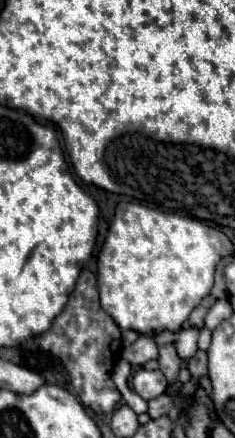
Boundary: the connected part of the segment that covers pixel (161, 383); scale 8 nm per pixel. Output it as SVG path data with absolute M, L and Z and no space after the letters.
M141 368L133 376L133 390L145 400L161 396L165 392L165 388L167 388L167 378L163 376L161 370Z

